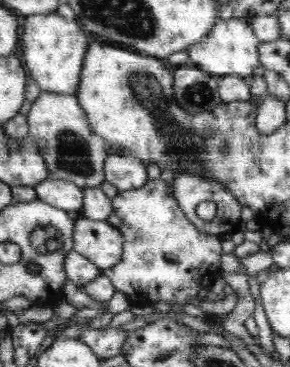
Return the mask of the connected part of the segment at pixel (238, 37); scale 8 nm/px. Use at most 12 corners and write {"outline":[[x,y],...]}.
{"outline":[[221,19],[180,63],[212,75],[254,76],[260,40],[249,22]]}

